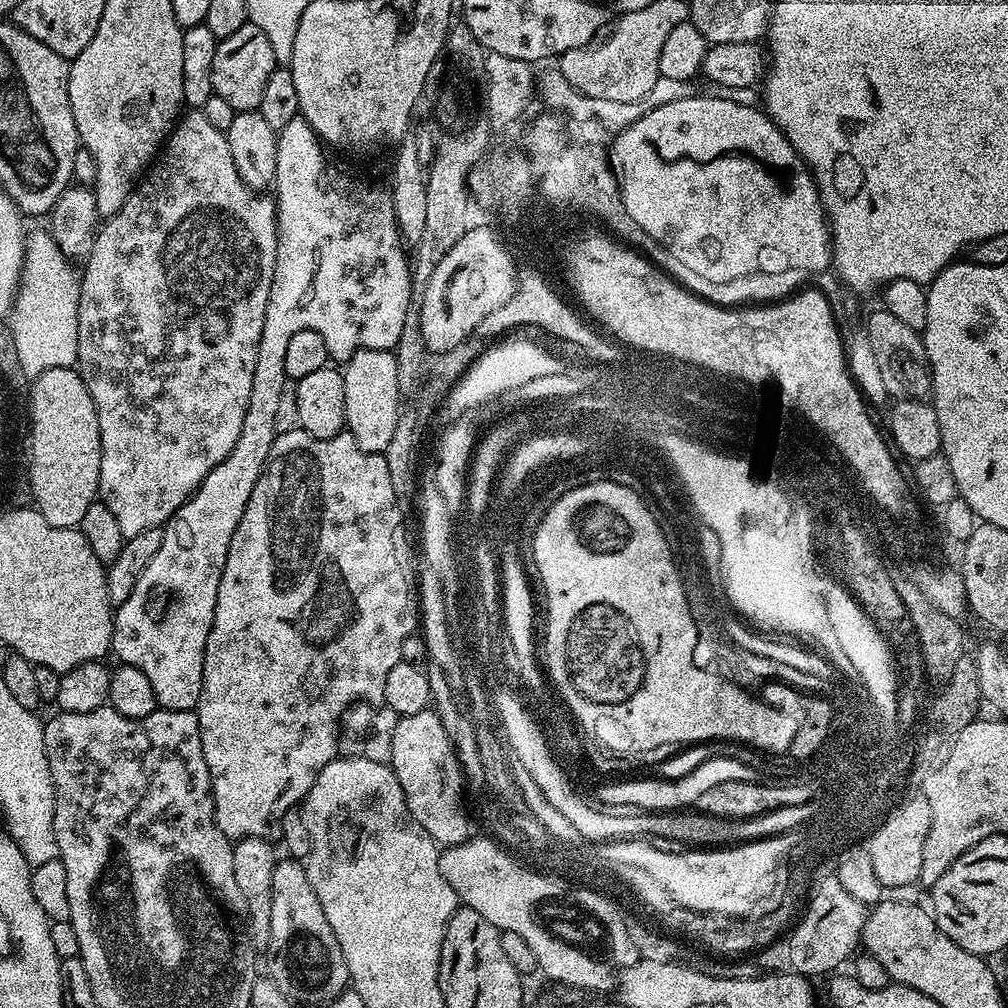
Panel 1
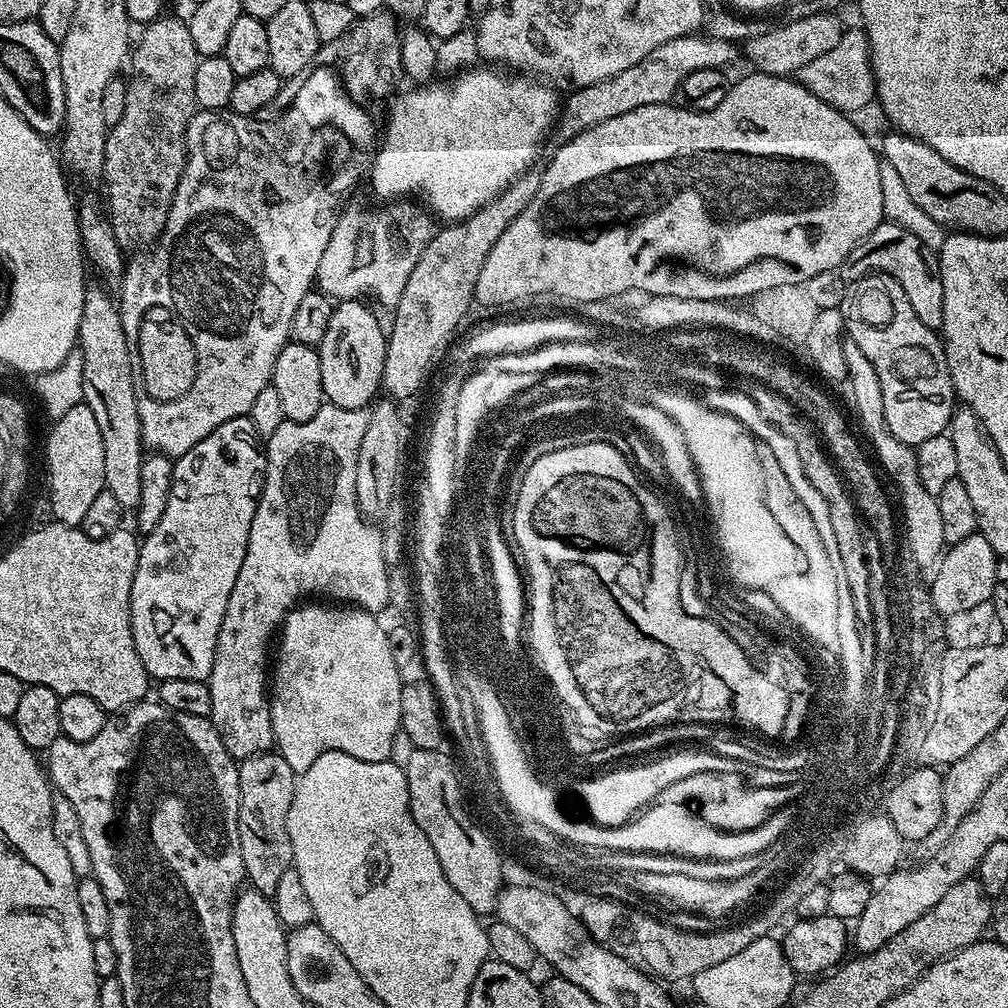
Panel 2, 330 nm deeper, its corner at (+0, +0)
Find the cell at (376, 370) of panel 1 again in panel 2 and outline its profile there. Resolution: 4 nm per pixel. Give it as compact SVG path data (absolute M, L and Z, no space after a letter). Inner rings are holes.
M342 300L339 301L333 307L332 313L330 314L330 327L326 330L326 338L322 338L322 342L318 346L320 353L320 361L322 362L322 390L324 391L324 398L327 403L333 404L335 408L368 408L369 405L377 399L378 393L376 391L380 388L380 380L385 379L384 374L384 363L386 362L386 354L388 353L388 337L386 335L386 328L380 325L380 320L367 308L367 303L361 302L360 300Z

